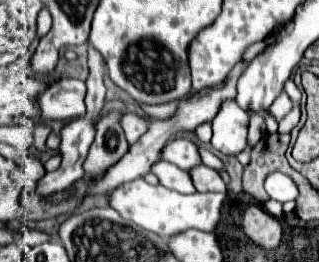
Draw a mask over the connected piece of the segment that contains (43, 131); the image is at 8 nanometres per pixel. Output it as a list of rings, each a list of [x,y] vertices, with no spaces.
[[[37,124],[35,126],[35,148],[37,148],[39,154],[45,154],[47,152],[45,140],[47,140],[49,134],[51,134],[51,126],[47,126],[47,124]]]

